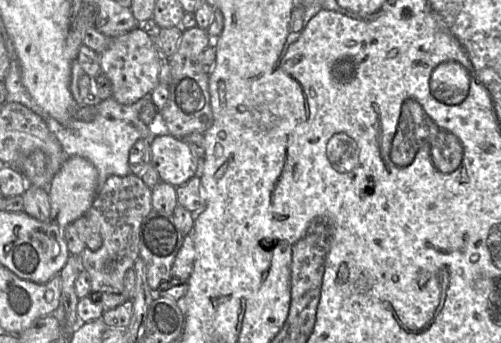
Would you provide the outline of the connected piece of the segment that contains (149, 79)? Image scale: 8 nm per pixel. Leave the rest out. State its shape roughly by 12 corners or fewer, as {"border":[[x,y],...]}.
{"border":[[140,24],[100,54],[112,97],[131,105],[159,85],[153,38]]}

